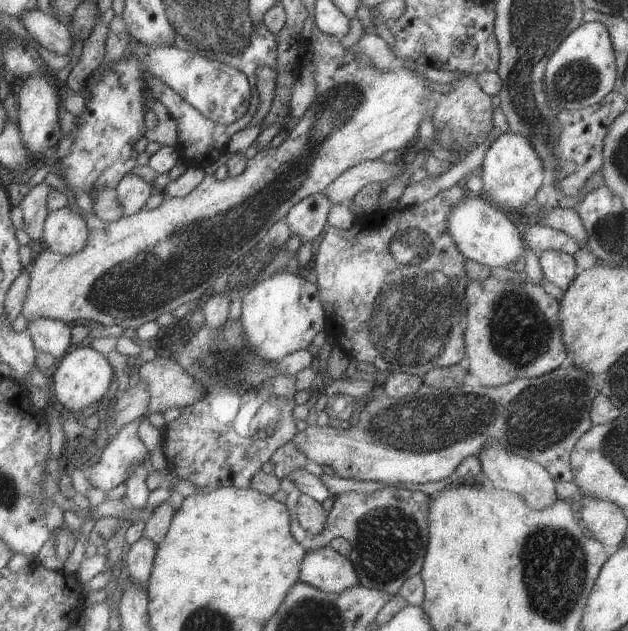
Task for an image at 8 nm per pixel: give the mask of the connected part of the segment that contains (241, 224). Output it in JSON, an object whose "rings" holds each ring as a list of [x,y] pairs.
{"rings":[[[313,28],[312,33],[307,33],[309,39],[309,48],[311,50],[311,60],[314,62],[314,81],[316,82],[316,97],[311,103],[311,106],[305,110],[303,116],[296,122],[291,124],[290,128],[284,133],[283,142],[277,147],[265,146],[258,150],[256,154],[247,160],[245,168],[240,175],[218,180],[213,177],[213,174],[205,175],[202,180],[184,197],[169,197],[164,196],[163,200],[153,209],[141,209],[132,215],[123,215],[115,222],[103,222],[95,215],[83,216],[81,211],[77,209],[74,198],[69,196],[69,190],[65,192],[68,198],[68,204],[74,211],[77,211],[83,220],[87,223],[88,235],[86,238],[86,245],[75,254],[62,255],[54,253],[47,248],[43,248],[33,257],[30,281],[28,284],[27,294],[24,296],[24,303],[22,304],[21,314],[28,322],[31,319],[45,317],[48,319],[57,319],[64,323],[73,322],[74,320],[86,320],[92,323],[102,324],[103,326],[110,327],[111,325],[120,326],[124,328],[133,328],[135,330],[140,324],[149,320],[154,320],[162,312],[169,314],[175,310],[180,304],[185,304],[191,301],[203,300],[208,295],[212,282],[219,276],[219,273],[229,266],[233,261],[236,261],[244,252],[247,252],[257,242],[266,238],[266,232],[269,227],[277,220],[282,219],[287,211],[295,206],[302,198],[309,196],[313,193],[323,192],[323,190],[330,185],[337,176],[345,170],[350,169],[357,163],[363,161],[370,161],[371,159],[379,159],[383,152],[387,150],[397,150],[401,146],[409,145],[409,141],[416,135],[418,124],[421,119],[431,119],[432,112],[434,111],[438,96],[433,90],[433,84],[429,82],[426,86],[423,84],[423,77],[410,69],[407,69],[398,63],[395,67],[387,72],[378,72],[370,65],[368,58],[364,54],[358,54],[355,51],[346,51],[338,38],[329,36],[322,33],[318,28]]]}

